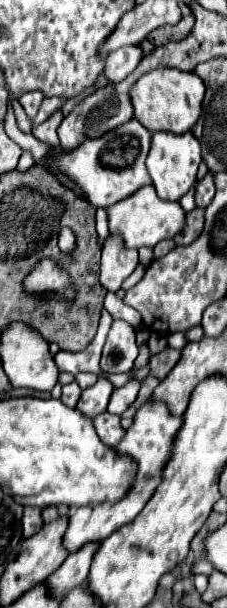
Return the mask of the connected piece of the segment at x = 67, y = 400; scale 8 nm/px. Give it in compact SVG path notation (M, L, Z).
M71 382L71 384L63 386L63 394L61 394L61 402L63 402L65 406L73 408L73 406L77 404L79 396L81 396L81 388L79 388L79 384L77 384L77 382Z

